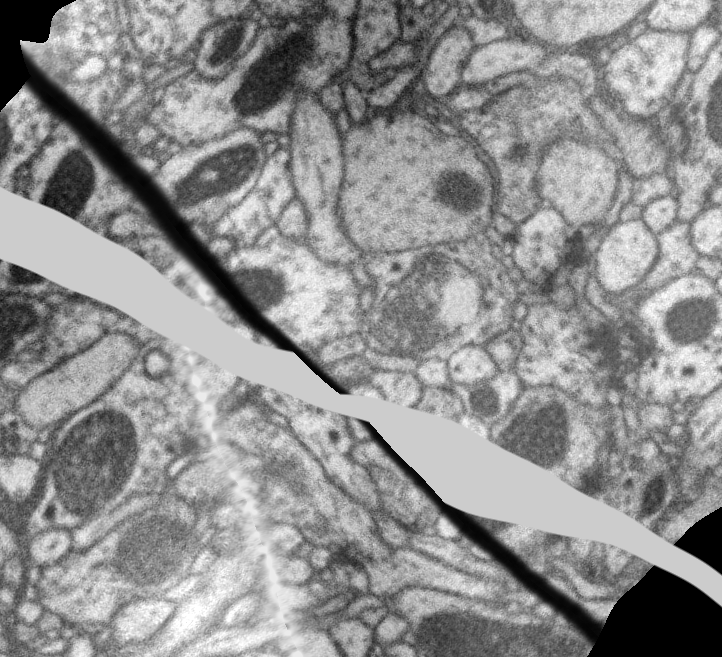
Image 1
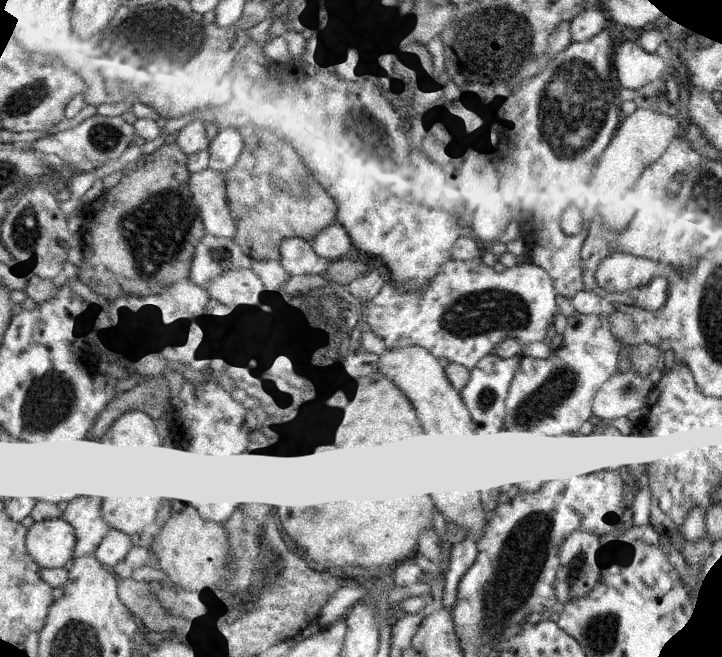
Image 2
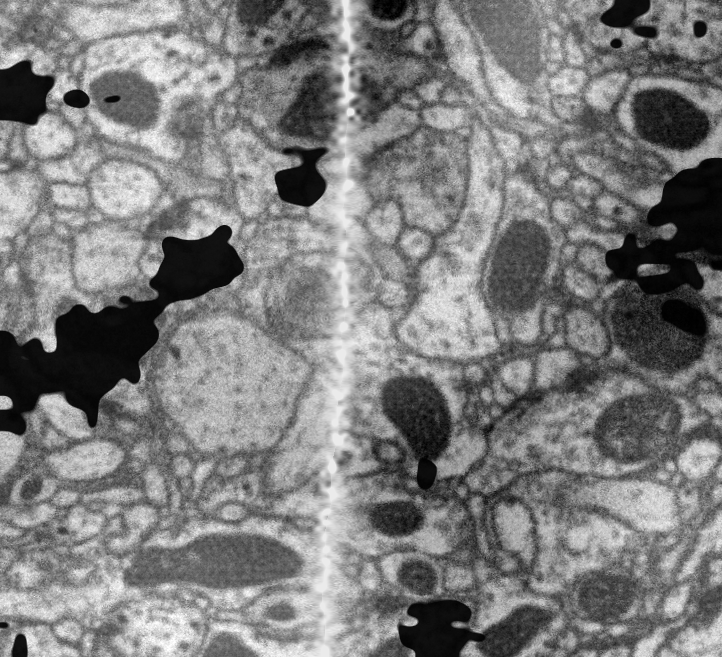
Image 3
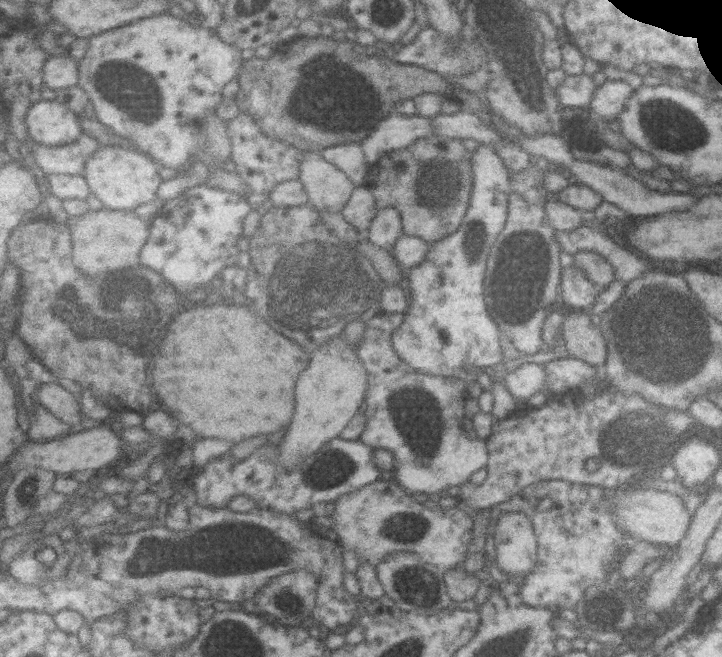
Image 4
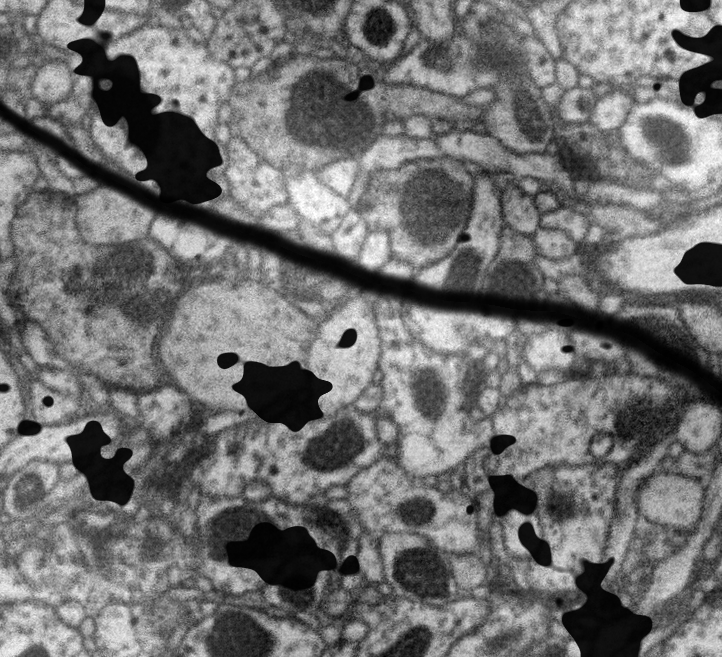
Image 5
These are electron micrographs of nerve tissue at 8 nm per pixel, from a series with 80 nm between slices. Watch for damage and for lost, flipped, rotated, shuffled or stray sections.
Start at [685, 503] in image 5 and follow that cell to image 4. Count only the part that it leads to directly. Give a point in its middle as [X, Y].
[658, 517]

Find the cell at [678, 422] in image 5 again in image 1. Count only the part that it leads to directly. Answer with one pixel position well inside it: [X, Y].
[19, 476]

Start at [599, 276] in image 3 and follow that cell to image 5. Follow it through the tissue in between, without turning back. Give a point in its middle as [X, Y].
[574, 288]

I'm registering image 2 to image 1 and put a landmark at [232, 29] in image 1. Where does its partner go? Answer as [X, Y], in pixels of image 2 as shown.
[576, 595]

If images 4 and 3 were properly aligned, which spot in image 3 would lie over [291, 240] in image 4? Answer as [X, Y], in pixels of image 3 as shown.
[291, 250]

